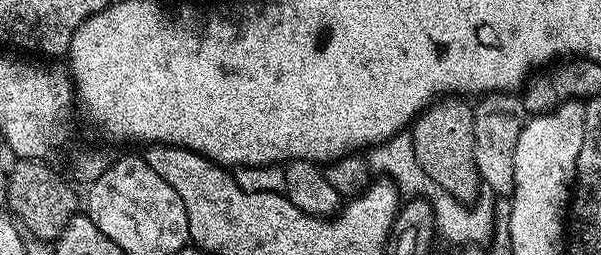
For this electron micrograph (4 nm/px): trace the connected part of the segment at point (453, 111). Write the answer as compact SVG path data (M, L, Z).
M448 95L442 99L436 100L427 106L418 117L415 118L410 126L409 132L413 139L413 151L417 155L417 163L425 175L435 184L436 190L448 193L453 199L471 203L471 200L478 195L481 190L479 172L477 171L477 155L473 155L473 119L475 111L472 102L459 95Z

